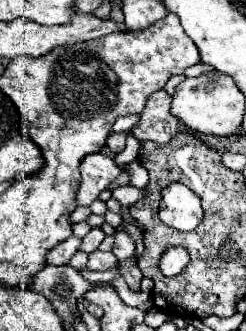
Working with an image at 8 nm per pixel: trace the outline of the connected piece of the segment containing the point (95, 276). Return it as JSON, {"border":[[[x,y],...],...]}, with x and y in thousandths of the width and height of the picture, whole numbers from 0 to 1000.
{"border":[[[350,807],[325,816],[325,825],[378,861],[411,852],[455,849],[492,834],[476,813],[447,813],[435,819],[370,819]]]}

